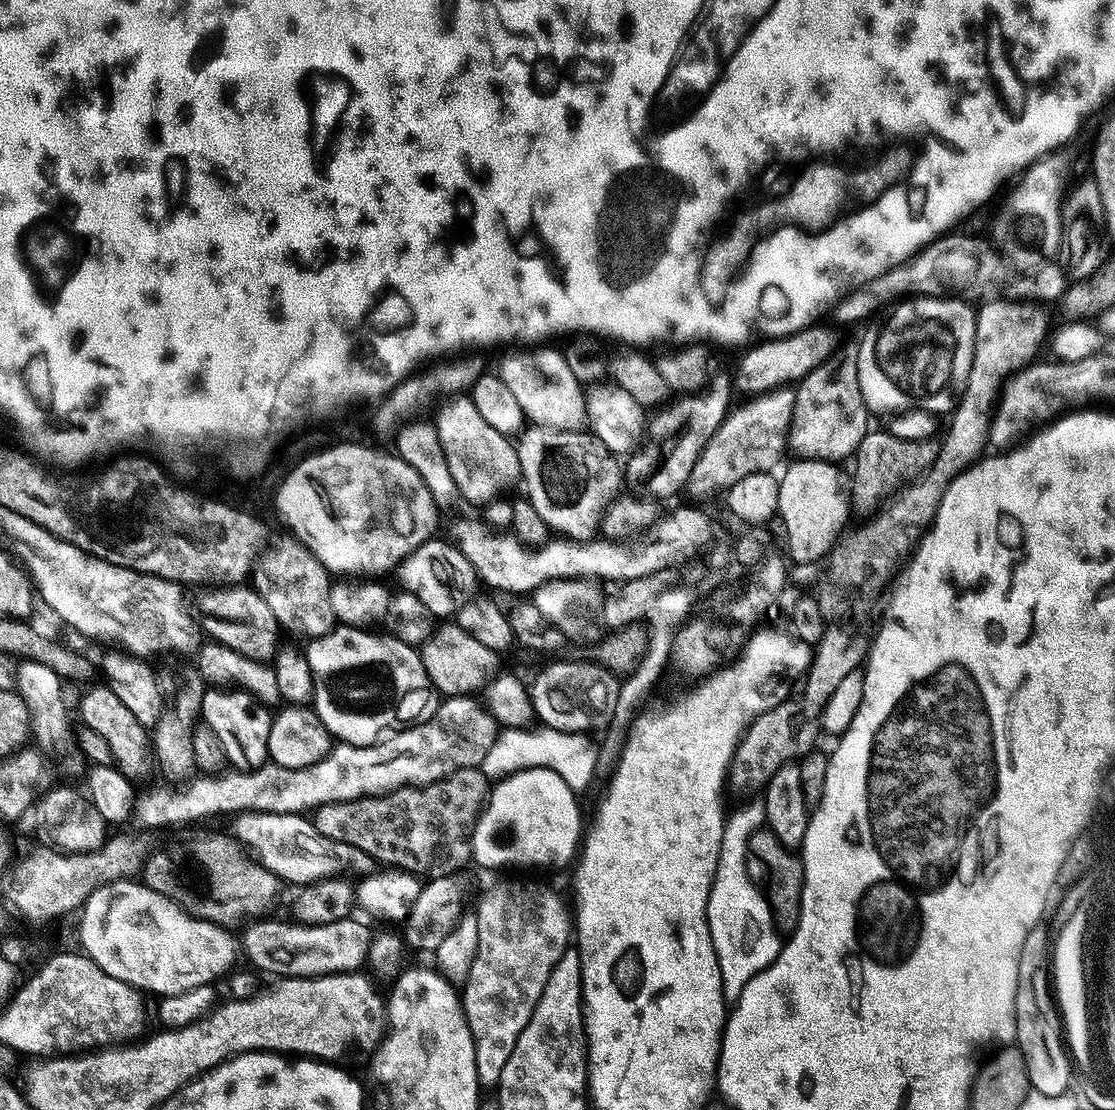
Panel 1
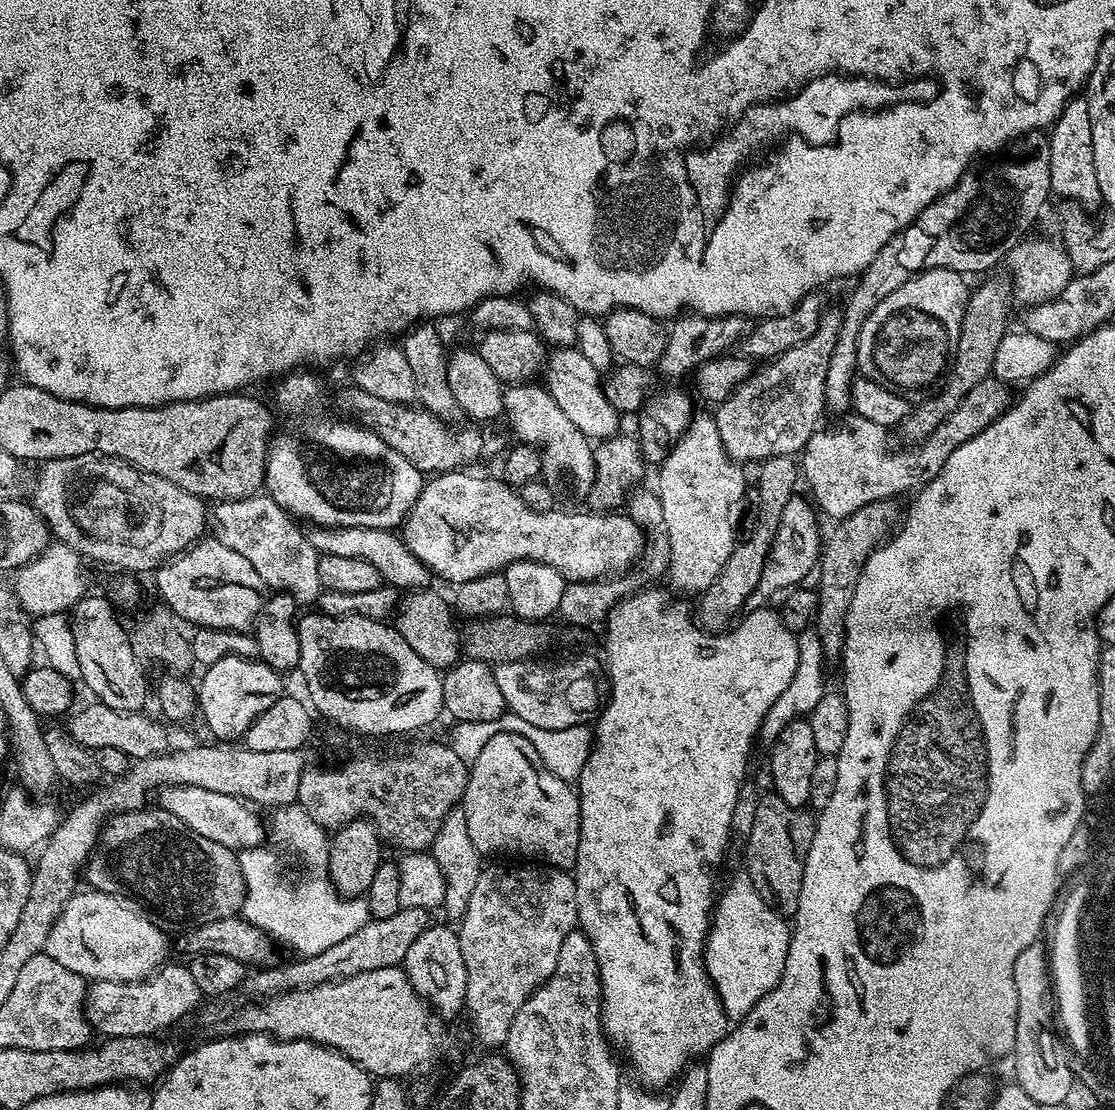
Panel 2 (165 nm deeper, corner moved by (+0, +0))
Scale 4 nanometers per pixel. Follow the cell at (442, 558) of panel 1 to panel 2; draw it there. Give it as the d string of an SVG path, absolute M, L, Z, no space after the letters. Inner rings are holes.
M312 526L306 532L310 541L321 556L337 556L338 558L362 558L362 562L370 562L370 566L378 569L381 581L397 590L420 590L430 579L428 568L415 556L408 545L395 531L387 528L371 528L370 526L346 526L345 528L322 528Z

